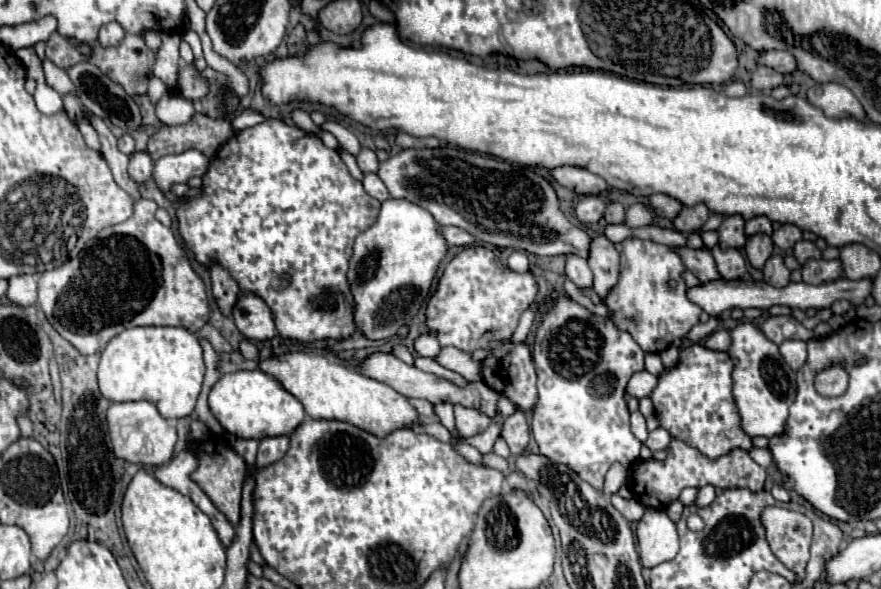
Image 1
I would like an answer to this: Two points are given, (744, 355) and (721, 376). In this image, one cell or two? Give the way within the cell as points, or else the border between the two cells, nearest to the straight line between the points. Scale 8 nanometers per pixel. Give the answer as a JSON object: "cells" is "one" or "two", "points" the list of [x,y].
{"cells":"two","points":[[727,352],[728,356],[735,360],[734,369],[732,370],[732,396],[740,415],[740,428],[752,439]]}

